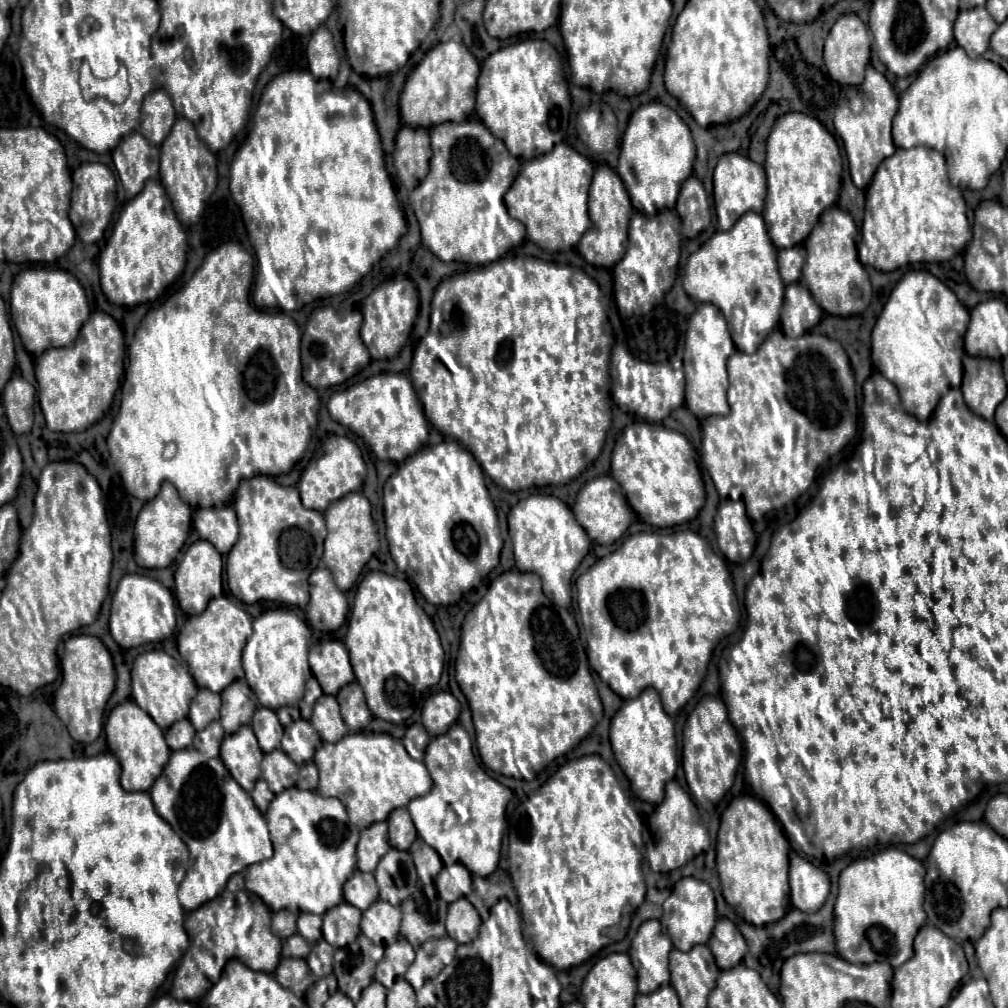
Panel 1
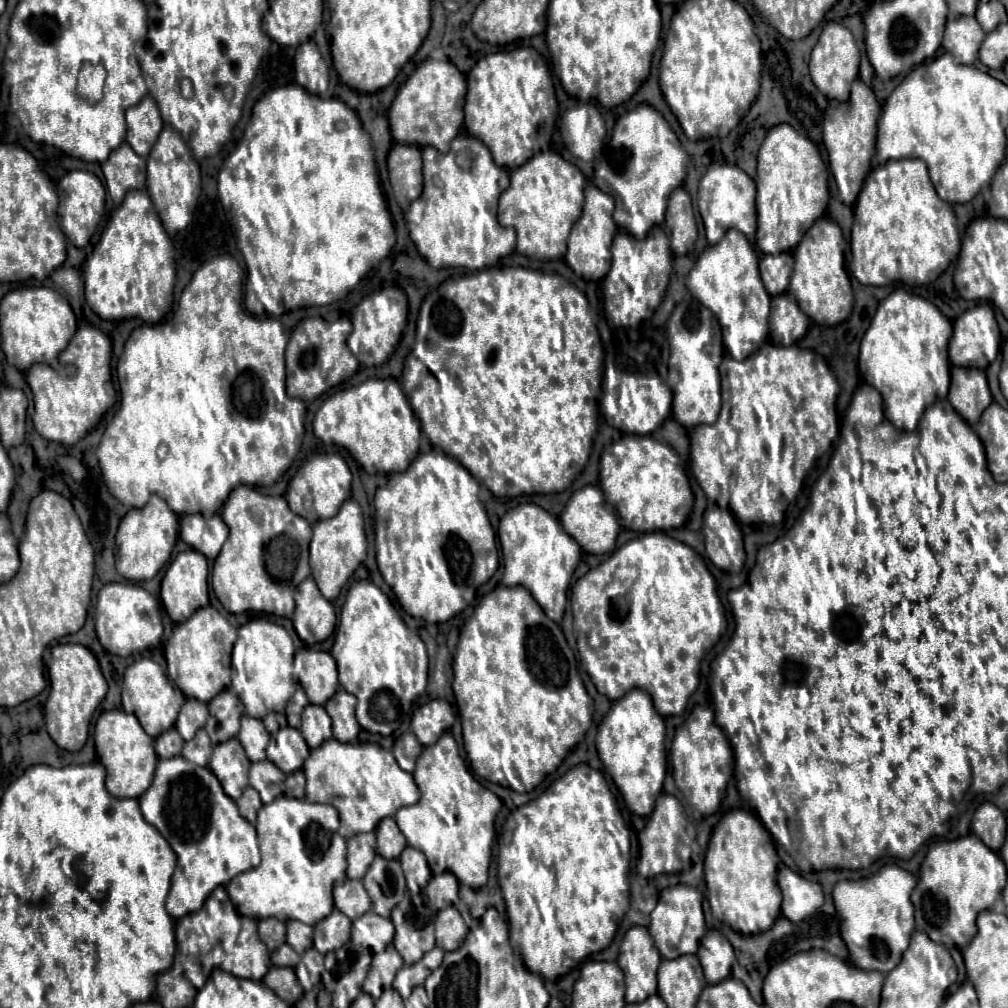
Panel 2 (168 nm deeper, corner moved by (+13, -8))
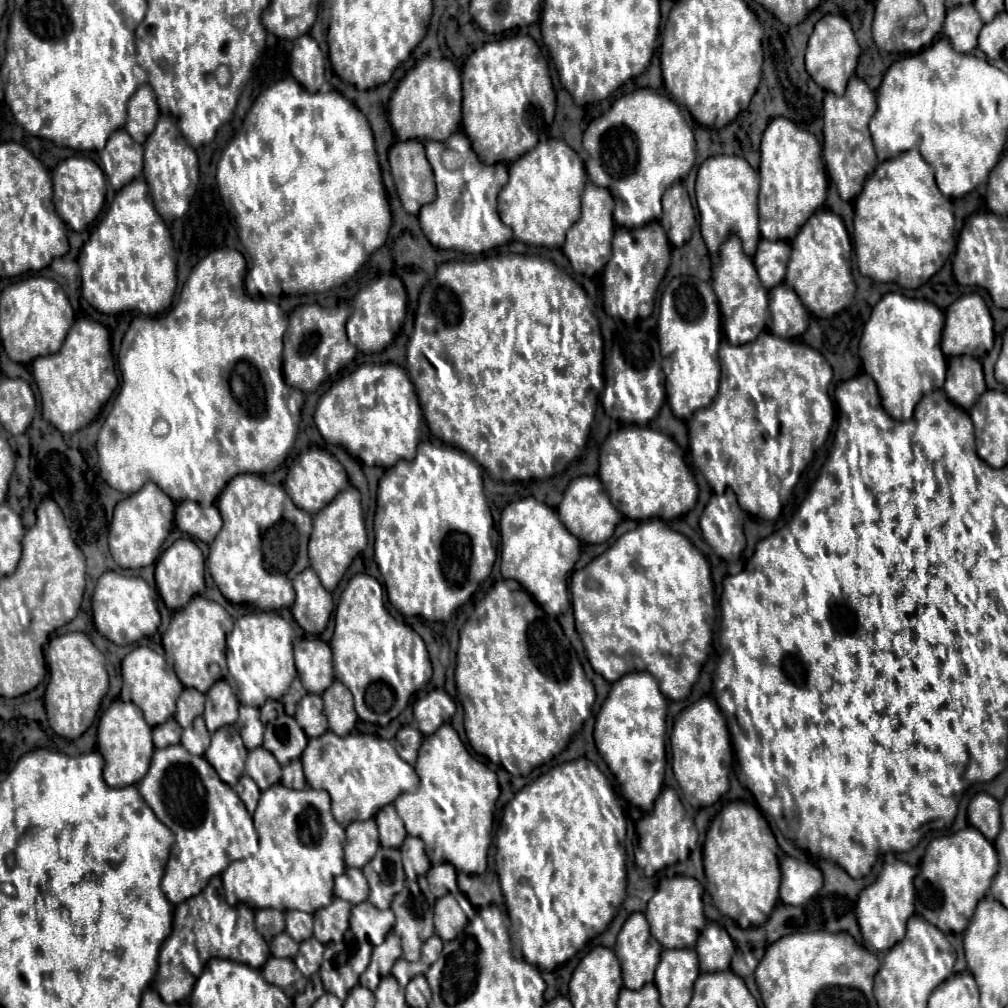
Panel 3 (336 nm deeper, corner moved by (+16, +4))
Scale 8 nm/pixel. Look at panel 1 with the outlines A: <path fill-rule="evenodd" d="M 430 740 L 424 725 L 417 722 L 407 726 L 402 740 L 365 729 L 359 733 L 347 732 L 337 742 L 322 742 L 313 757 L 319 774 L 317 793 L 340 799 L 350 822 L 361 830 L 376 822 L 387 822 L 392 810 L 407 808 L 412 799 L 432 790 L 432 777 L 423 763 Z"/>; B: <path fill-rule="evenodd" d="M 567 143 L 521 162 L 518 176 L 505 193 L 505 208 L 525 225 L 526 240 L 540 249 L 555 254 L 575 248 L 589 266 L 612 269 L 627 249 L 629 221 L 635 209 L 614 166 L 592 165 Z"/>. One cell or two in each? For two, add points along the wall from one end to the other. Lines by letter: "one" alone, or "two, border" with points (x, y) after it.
A: two, border (401, 740), (401, 744), (408, 754), (422, 761)
B: two, border (596, 165), (588, 186), (587, 214), (589, 225), (579, 238), (576, 248)

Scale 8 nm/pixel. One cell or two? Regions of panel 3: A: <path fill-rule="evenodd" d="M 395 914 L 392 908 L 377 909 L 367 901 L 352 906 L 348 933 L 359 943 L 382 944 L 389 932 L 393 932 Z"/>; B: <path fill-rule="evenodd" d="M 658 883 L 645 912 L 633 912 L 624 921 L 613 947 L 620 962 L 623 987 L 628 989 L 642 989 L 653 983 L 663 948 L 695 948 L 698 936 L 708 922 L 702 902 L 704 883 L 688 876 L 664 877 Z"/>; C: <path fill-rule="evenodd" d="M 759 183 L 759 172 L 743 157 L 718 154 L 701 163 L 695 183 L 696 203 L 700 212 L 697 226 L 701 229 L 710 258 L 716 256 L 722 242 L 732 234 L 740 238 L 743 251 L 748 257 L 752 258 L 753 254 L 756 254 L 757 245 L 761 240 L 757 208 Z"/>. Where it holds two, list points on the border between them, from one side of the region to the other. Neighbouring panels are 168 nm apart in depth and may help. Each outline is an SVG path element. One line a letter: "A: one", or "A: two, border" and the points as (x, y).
A: one
B: two, border (645, 912), (644, 915), (649, 932), (663, 947)
C: one

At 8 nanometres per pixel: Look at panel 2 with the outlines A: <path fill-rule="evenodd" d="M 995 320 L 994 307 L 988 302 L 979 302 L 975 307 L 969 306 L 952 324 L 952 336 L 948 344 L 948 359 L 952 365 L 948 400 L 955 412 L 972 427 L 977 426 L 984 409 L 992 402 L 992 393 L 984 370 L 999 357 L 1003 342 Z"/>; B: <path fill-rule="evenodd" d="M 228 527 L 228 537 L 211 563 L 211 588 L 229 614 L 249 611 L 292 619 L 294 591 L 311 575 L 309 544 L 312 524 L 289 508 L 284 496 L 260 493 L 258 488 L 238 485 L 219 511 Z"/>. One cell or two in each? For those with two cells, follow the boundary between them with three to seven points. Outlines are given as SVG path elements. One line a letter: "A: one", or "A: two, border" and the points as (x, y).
A: two, border (952, 366), (976, 367), (983, 370)
B: one

